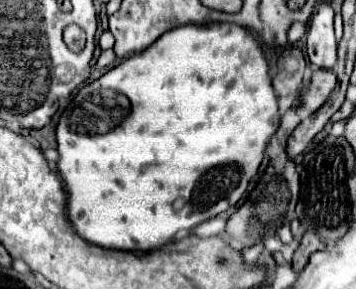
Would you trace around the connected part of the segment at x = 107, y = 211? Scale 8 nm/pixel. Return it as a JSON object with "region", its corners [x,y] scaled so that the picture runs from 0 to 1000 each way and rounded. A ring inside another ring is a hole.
{"region":[[[663,83],[494,90],[478,111],[461,111],[421,166],[410,166],[410,180],[354,201],[354,215],[303,242],[287,270],[242,291],[169,401],[169,422],[157,443],[157,491],[163,491],[163,533],[169,533],[163,602],[174,609],[174,630],[185,637],[185,664],[191,664],[197,768],[208,768],[213,803],[236,830],[253,830],[258,844],[275,844],[292,858],[404,865],[404,872],[455,858],[478,830],[489,830],[506,796],[539,796],[573,761],[635,734],[646,713],[663,713],[685,685],[685,671],[697,664],[702,623],[719,609],[730,581],[730,561],[742,547],[742,519],[758,478],[787,443],[787,408],[792,394],[781,381],[781,332],[764,298],[758,221],[730,152],[719,145],[719,131],[702,118],[697,97],[680,97]]]}

